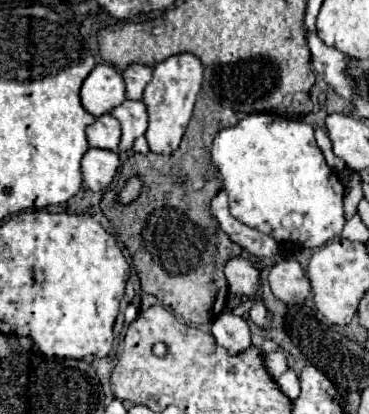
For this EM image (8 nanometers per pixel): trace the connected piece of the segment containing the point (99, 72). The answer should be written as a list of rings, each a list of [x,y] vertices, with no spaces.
[[[97,64],[85,78],[79,96],[83,108],[99,118],[125,100],[125,84],[113,66]]]

